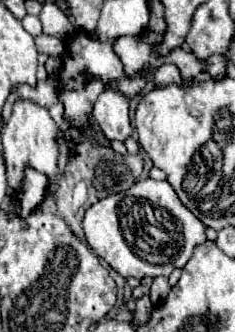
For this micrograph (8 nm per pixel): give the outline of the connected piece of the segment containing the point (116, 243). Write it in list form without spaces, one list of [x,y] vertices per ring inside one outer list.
[[[137,181],[131,189],[119,193],[119,195],[109,195],[95,205],[91,205],[85,211],[83,219],[83,231],[87,237],[89,247],[105,259],[121,277],[169,277],[173,269],[183,269],[185,263],[191,259],[193,249],[201,243],[205,243],[205,225],[179,201],[177,193],[167,181]]]

